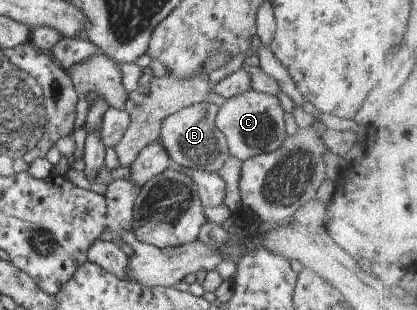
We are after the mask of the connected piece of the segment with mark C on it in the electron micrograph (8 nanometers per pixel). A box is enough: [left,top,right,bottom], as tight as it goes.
[214,89,288,162]

